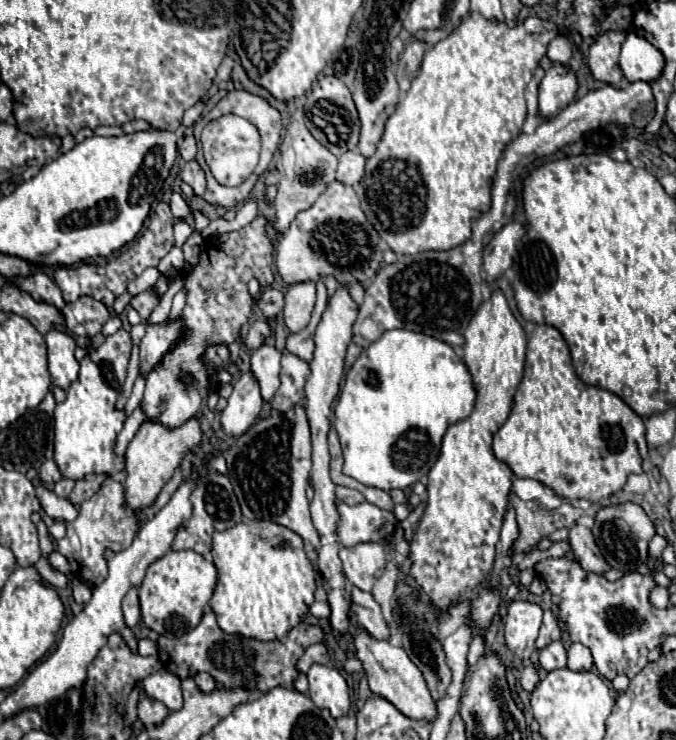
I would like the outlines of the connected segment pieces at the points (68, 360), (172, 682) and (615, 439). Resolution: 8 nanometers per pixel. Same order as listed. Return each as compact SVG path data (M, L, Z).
M53 329L45 335L45 341L47 341L47 359L53 387L67 391L79 373L79 363L73 355L77 347L75 339L59 329Z
M161 669L145 679L139 681L141 691L151 697L157 699L161 703L165 703L171 711L179 711L183 707L183 697L181 697L181 683L179 677L169 673L167 669Z
M537 325L527 345L525 375L517 389L513 411L493 437L493 451L517 477L535 479L559 497L597 503L621 491L631 473L643 471L641 463L647 457L647 443L643 419L615 393L583 383L575 375L563 335L551 325Z

